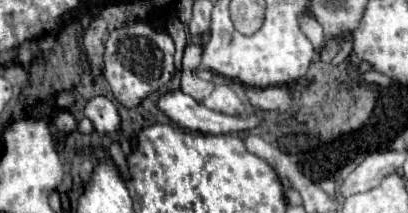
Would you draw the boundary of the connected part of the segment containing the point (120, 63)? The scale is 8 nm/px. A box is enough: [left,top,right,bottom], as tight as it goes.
[103,22,175,108]

